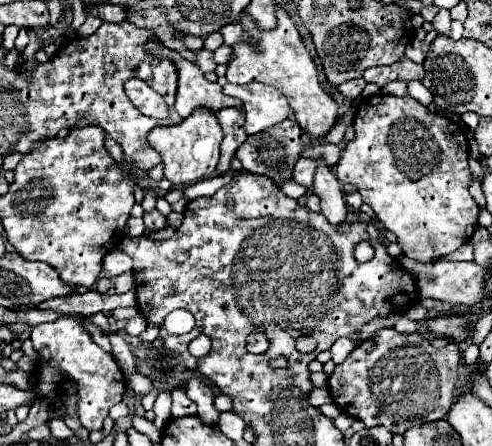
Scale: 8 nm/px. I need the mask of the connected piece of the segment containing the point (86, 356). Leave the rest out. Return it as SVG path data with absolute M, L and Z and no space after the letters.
M63 316L51 324L39 324L31 330L31 342L35 352L41 354L41 368L37 366L35 376L35 394L39 398L49 396L53 390L57 390L63 382L71 382L77 390L77 414L81 424L87 430L101 430L103 420L109 416L109 410L123 400L125 394L125 378L121 368L117 366L115 358L101 350L89 336L89 332L83 328L81 316Z

